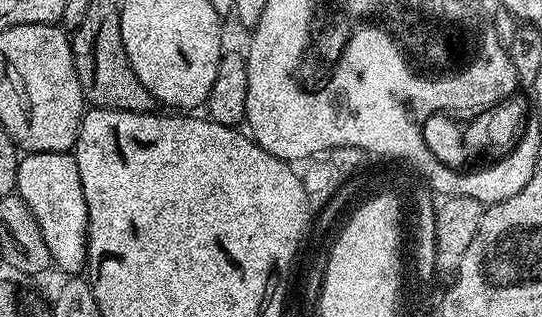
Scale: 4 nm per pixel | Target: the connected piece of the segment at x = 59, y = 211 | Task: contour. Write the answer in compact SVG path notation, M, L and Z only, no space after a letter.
M71 152L67 153L30 153L20 157L16 176L16 193L34 211L38 227L42 227L42 239L50 247L52 265L60 268L64 275L76 275L85 268L88 260L88 208L86 195L82 195L82 179L78 175L78 163Z

